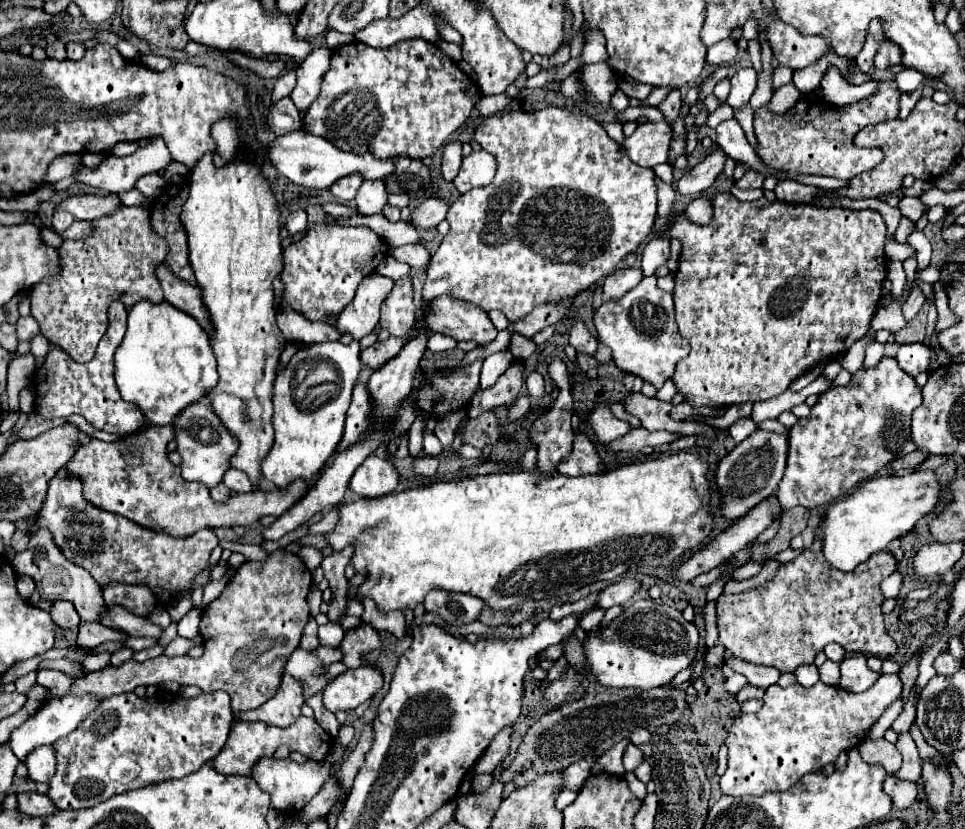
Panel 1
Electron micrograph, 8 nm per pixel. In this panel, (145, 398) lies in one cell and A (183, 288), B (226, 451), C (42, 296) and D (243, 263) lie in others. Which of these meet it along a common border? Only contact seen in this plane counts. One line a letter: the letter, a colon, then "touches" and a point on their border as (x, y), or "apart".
A: touches (189, 315)
B: touches (187, 407)
C: touches (147, 299)
D: touches (216, 367)

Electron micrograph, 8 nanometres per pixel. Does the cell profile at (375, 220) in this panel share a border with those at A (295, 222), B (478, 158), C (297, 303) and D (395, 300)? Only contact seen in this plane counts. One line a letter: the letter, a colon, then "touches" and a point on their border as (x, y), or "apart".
A: apart
B: apart
C: touches (361, 226)
D: apart

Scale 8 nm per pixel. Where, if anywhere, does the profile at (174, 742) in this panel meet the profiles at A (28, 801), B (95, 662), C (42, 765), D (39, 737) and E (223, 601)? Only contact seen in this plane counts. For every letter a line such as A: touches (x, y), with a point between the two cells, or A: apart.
A: touches (51, 801)
B: apart
C: touches (56, 763)
D: touches (78, 725)
E: touches (228, 696)

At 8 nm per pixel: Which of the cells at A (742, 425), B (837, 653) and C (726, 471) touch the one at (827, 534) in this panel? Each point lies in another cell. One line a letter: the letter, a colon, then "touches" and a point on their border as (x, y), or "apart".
A: apart
B: apart
C: apart

